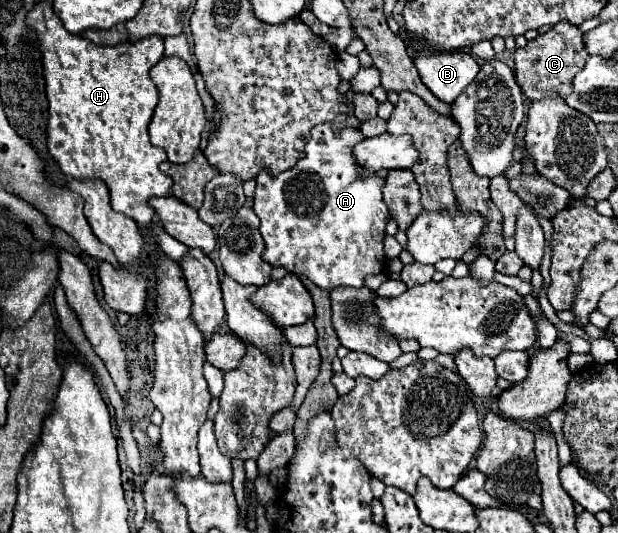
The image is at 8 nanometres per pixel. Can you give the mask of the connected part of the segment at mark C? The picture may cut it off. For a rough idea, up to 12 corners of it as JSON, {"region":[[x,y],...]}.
{"region":[[576,24],[516,48],[528,100],[566,98],[590,58]]}

